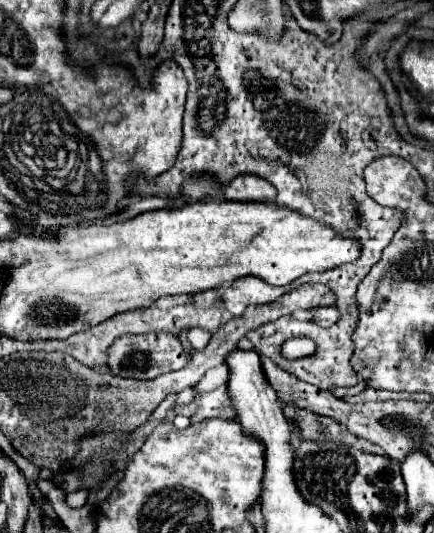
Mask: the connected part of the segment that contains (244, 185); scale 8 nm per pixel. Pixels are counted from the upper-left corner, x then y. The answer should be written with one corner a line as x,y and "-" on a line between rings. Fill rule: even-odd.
240,173
224,187
226,199
240,199
240,201
268,201
276,199
276,189
270,181
254,175
254,173

